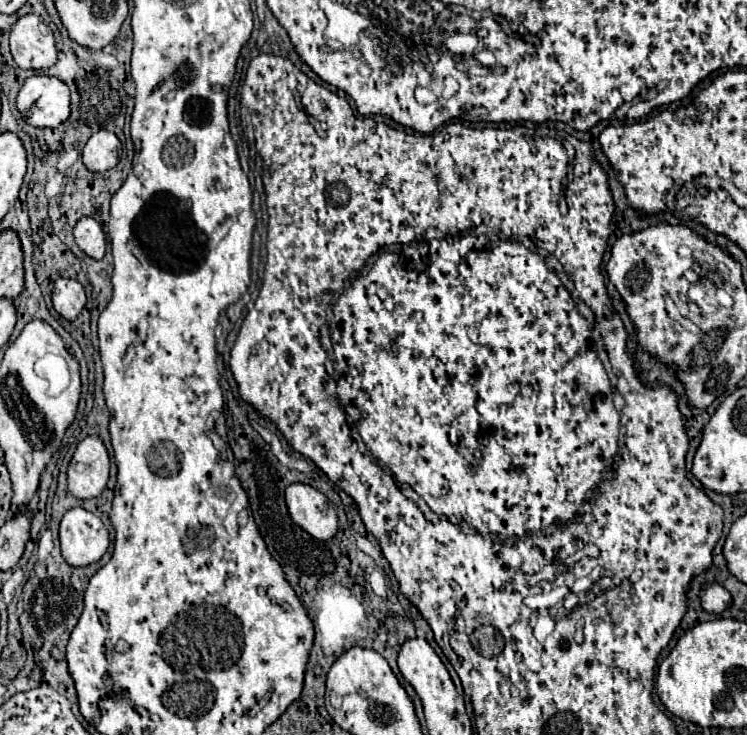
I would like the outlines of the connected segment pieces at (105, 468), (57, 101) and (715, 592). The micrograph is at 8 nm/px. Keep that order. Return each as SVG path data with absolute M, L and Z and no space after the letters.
M87 436L79 442L69 470L67 486L77 498L97 498L109 480L109 454L99 436Z
M35 74L19 90L17 108L31 126L55 128L71 116L69 86L59 78Z
M719 584L707 586L701 598L703 598L703 608L713 614L721 614L731 606L731 594L725 588L721 588Z

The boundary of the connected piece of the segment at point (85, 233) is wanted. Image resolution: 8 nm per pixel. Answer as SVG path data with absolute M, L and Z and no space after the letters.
M81 218L73 230L77 246L93 260L105 256L105 234L95 218Z

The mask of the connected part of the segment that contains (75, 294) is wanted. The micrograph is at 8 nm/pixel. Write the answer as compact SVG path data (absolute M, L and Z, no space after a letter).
M59 278L53 288L53 308L67 320L75 320L85 306L85 290L79 280Z

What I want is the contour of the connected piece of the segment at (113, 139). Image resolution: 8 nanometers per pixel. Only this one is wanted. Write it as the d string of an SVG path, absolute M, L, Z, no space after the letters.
M109 130L95 132L85 148L83 148L83 162L91 172L105 172L119 162L119 138Z

